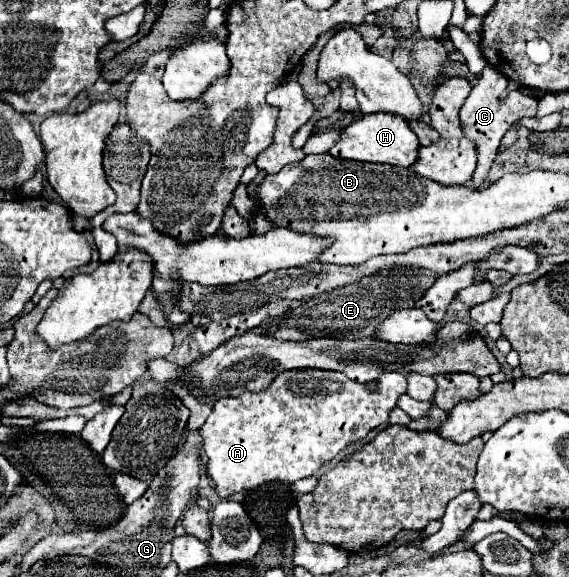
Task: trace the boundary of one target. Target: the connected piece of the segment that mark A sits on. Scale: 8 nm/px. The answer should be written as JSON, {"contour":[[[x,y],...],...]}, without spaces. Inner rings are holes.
{"contour":[[[296,369],[280,375],[264,393],[244,393],[240,397],[224,397],[216,401],[212,415],[200,427],[204,451],[208,455],[208,477],[220,499],[228,499],[242,489],[254,489],[268,481],[294,483],[312,475],[322,463],[330,461],[348,443],[366,437],[372,429],[384,427],[390,409],[396,407],[400,393],[406,393],[406,377],[396,371],[382,373],[374,389],[356,383],[344,373],[322,369]]]}

